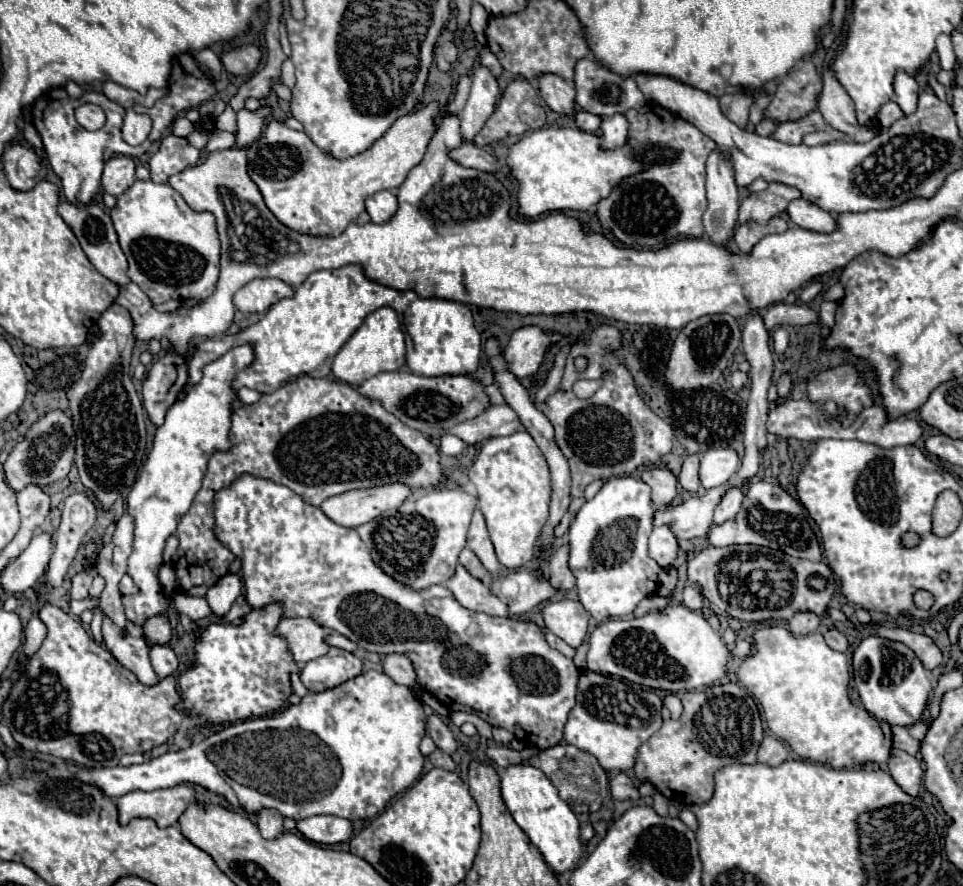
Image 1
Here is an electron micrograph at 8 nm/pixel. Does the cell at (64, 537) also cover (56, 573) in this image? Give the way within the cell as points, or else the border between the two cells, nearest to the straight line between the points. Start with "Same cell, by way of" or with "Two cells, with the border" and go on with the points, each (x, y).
Same cell, by way of (58, 555)

